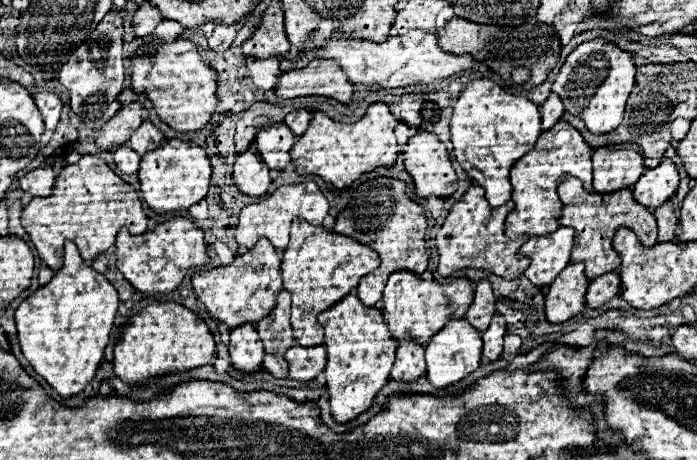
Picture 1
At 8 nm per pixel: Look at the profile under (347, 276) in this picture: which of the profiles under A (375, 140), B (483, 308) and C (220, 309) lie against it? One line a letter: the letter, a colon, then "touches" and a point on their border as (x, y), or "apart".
A: apart
B: apart
C: touches (281, 270)

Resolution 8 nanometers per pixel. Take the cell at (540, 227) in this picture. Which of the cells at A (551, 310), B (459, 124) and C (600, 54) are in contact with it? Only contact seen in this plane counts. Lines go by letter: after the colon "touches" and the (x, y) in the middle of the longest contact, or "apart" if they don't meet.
A: apart
B: touches (516, 161)
C: touches (552, 125)

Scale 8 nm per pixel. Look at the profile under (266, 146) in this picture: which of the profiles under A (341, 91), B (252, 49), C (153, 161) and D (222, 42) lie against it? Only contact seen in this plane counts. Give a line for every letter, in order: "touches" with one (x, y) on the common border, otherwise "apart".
A: apart
B: apart
C: apart
D: apart

